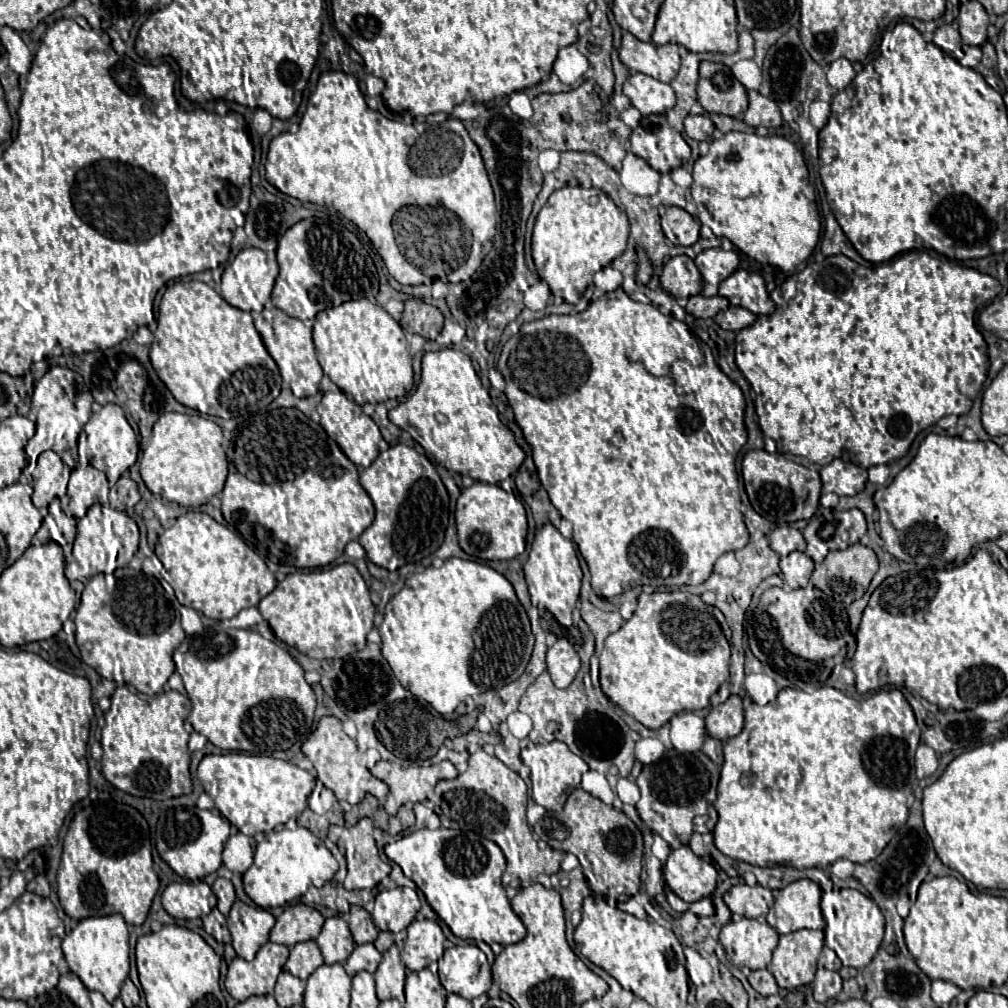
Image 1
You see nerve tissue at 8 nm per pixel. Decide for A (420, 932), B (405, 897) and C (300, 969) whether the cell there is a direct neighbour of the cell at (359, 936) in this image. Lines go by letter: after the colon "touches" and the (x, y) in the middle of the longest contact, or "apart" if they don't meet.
A: apart
B: touches (374, 922)
C: apart

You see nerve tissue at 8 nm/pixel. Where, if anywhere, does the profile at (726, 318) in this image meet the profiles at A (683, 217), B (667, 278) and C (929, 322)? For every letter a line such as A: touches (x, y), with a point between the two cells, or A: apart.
A: apart
B: apart
C: touches (748, 325)

